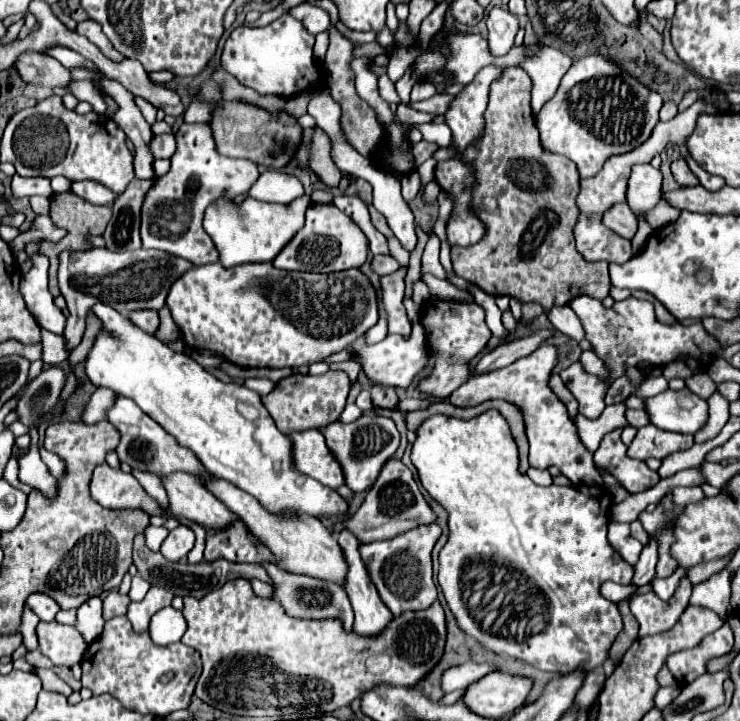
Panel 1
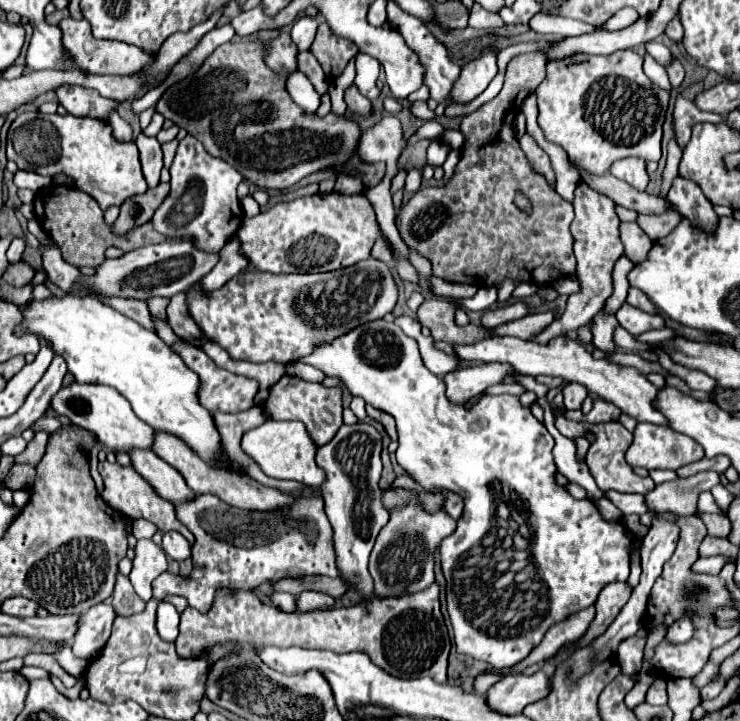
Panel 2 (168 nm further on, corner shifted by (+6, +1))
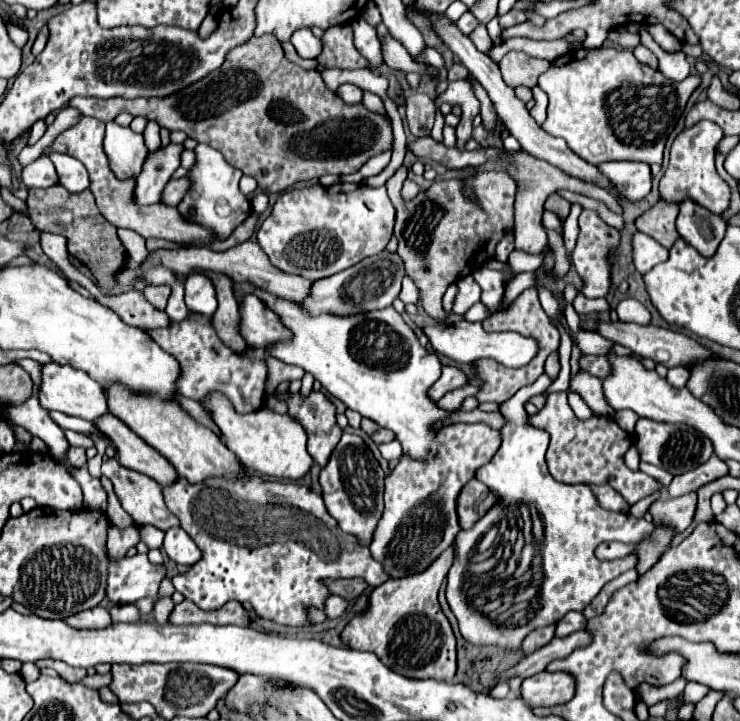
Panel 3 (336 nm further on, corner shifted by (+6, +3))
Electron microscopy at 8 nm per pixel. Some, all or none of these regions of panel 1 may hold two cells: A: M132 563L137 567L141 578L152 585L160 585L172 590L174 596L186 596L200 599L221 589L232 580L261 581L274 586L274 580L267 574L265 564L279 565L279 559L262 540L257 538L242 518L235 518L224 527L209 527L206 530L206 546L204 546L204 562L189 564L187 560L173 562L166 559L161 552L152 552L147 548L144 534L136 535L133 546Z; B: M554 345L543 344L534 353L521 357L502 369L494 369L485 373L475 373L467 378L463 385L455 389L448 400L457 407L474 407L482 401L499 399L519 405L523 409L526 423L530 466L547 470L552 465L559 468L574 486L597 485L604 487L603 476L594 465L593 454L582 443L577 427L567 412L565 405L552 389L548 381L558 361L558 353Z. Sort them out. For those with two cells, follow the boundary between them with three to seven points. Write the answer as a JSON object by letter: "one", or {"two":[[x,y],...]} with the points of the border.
{"A":{"two":[[204,562],[207,561],[209,563],[221,558],[235,563],[255,563],[263,566]]},"B":"one"}

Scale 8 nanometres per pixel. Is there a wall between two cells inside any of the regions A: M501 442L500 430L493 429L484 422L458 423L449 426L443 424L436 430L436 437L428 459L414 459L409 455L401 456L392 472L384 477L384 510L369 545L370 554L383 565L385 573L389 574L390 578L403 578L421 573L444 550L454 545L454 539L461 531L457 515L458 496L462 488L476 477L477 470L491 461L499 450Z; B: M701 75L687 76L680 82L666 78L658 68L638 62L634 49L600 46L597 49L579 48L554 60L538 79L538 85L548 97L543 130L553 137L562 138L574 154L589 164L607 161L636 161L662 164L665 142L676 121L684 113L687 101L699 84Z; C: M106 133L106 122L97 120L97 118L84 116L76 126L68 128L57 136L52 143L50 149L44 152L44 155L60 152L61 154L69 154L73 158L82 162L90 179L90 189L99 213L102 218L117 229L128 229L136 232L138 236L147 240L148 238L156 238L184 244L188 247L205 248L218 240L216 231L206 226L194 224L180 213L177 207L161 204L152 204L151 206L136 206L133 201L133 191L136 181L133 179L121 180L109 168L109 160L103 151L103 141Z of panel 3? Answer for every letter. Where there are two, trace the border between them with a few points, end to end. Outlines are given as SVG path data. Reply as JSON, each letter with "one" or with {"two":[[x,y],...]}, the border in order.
{"A":"one","B":"one","C":"one"}

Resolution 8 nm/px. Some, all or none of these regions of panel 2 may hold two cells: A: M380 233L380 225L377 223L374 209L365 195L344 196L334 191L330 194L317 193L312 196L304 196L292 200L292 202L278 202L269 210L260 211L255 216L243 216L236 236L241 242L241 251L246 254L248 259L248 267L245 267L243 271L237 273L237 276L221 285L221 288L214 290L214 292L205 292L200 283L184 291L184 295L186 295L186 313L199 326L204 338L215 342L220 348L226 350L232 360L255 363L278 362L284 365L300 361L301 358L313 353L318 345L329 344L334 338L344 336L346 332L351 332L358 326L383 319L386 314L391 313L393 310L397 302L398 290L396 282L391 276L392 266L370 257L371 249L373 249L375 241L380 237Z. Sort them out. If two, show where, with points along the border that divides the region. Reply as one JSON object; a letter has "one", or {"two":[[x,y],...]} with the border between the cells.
{"A":{"two":[[369,257],[345,267],[320,272],[271,273],[249,265]]}}

